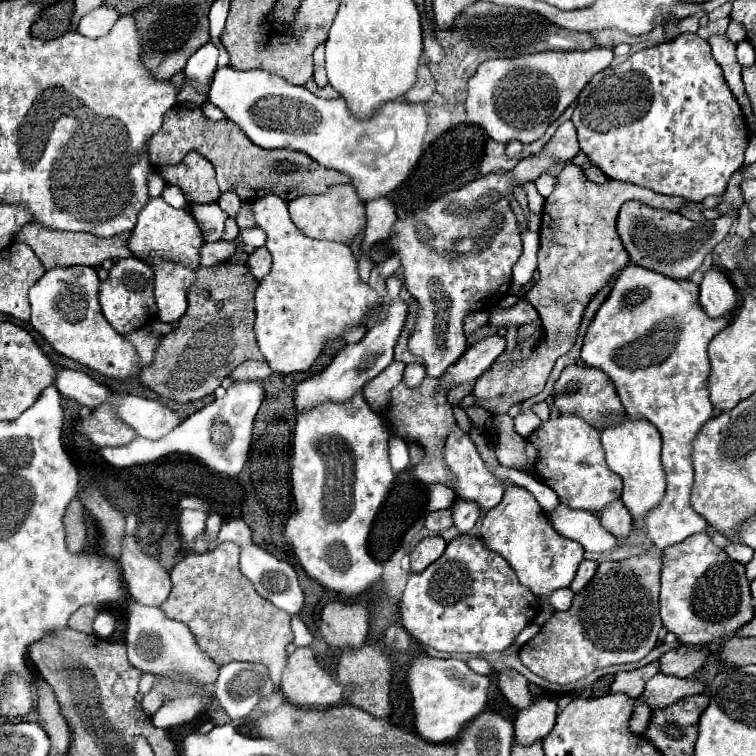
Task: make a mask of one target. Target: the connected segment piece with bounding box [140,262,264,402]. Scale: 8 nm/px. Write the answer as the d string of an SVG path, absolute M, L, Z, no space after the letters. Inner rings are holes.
M216 264L216 266L200 266L200 270L196 272L196 280L192 284L192 288L188 290L188 310L186 314L180 318L180 322L176 324L176 330L172 330L170 334L162 336L156 354L154 354L154 362L146 368L142 368L140 372L140 380L146 388L154 390L158 396L176 400L176 402L192 402L192 400L200 400L208 394L212 394L222 380L244 360L264 360L256 338L254 338L254 288L256 288L258 280L250 274L248 266L240 264Z

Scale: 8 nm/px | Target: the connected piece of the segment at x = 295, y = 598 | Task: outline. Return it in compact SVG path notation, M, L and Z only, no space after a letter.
M226 520L222 524L222 528L220 528L220 534L218 534L218 542L224 542L224 540L232 540L232 542L236 542L240 546L240 572L254 584L256 592L262 598L270 600L274 606L286 610L288 614L298 614L302 610L304 594L300 590L296 570L286 560L278 560L270 552L256 546L252 542L252 538L250 538L250 528L246 526L244 520Z

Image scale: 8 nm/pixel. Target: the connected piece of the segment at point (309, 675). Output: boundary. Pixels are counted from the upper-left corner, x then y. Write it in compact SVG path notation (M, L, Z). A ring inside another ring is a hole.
M296 648L294 654L288 656L280 690L290 704L310 708L336 706L346 692L346 688L316 662L312 648Z

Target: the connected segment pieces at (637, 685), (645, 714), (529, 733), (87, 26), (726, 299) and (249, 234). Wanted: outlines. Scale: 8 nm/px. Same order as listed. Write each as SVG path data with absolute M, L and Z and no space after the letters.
M650 662L650 664L646 664L646 666L638 668L638 670L620 672L620 674L616 674L616 678L614 678L612 686L610 686L610 692L612 694L622 692L622 694L626 694L630 698L638 698L642 694L642 690L644 690L644 684L652 676L658 674L658 668L660 668L658 662Z
M638 704L638 708L636 708L634 714L632 714L632 720L630 720L632 732L634 732L634 734L642 734L642 732L648 728L650 716L652 716L652 710L650 710L646 704Z
M542 698L534 702L524 712L518 712L514 720L514 738L520 746L530 746L536 740L542 740L548 736L556 722L556 700Z
M100 6L92 12L88 12L80 22L78 22L78 32L86 38L100 38L110 32L110 28L116 24L118 12L110 10L106 6Z
M710 268L700 284L700 306L710 318L732 316L738 306L738 292L720 268Z
M256 228L256 230L242 230L240 232L240 244L244 244L246 250L254 250L254 248L260 248L264 246L266 242L266 232Z

